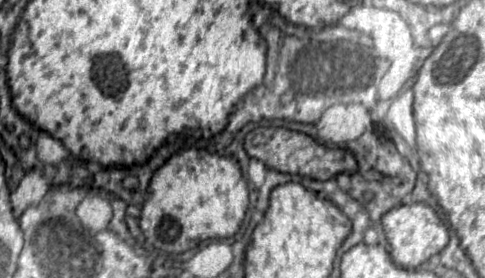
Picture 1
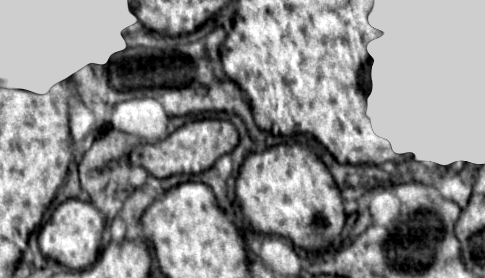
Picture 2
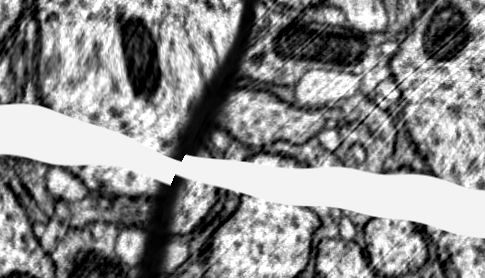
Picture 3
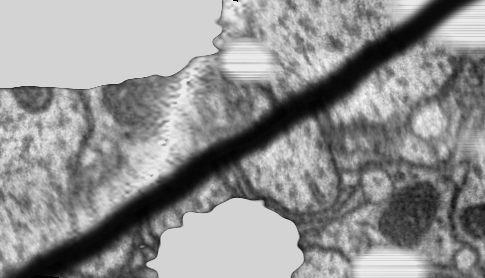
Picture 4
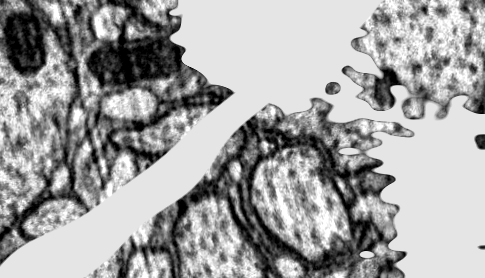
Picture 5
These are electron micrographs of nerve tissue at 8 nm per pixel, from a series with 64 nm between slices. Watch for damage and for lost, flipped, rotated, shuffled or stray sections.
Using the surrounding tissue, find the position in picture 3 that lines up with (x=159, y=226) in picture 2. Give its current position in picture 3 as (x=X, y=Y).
(x=305, y=228)

